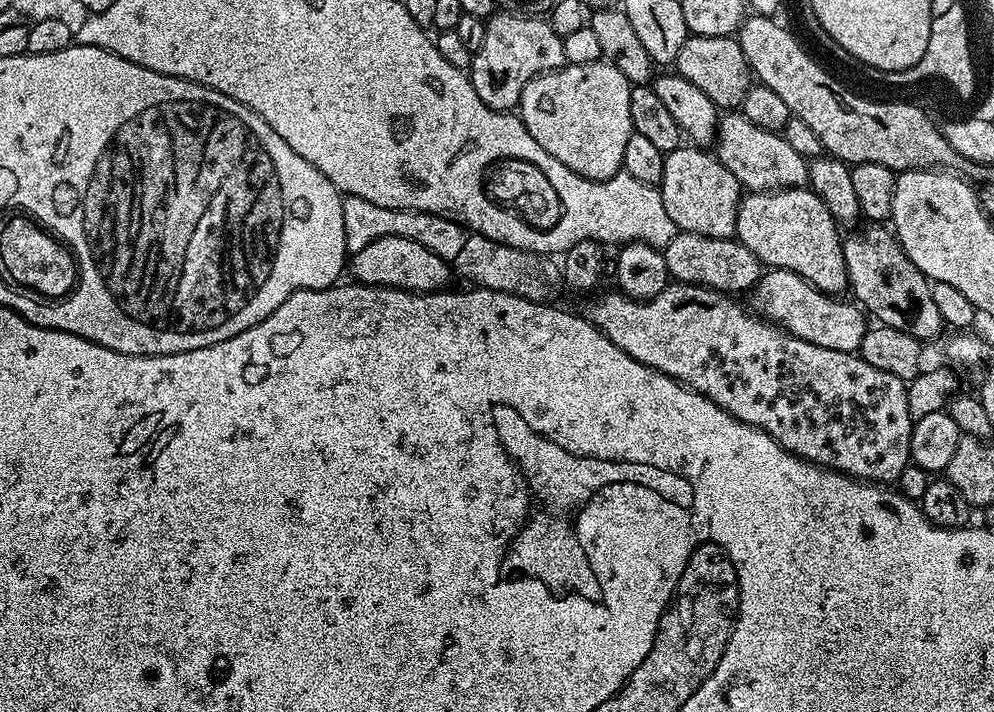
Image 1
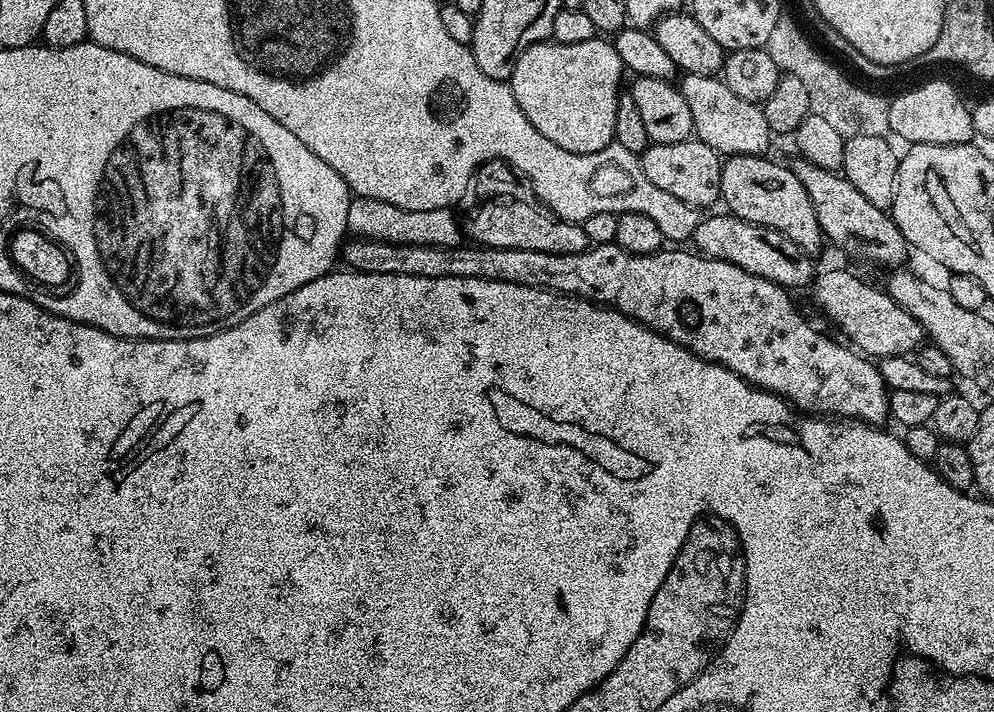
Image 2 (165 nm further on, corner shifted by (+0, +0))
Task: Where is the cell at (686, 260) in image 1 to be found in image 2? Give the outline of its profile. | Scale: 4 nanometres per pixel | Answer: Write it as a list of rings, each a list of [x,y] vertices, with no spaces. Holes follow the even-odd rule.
[[[729,212],[721,213],[703,217],[695,228],[692,242],[697,251],[714,260],[729,261],[748,273],[758,274],[759,277],[781,284],[789,290],[811,285],[816,269],[814,270],[813,257],[809,253],[802,251],[796,243],[790,242],[778,231],[748,223]]]

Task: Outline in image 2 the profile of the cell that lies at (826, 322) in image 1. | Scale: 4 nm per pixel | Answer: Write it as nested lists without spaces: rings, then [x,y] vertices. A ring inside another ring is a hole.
[[[844,268],[821,271],[812,281],[810,292],[817,306],[828,315],[829,322],[845,336],[841,337],[855,351],[869,358],[908,356],[925,343],[923,327],[894,298],[888,296],[883,287],[875,288]]]

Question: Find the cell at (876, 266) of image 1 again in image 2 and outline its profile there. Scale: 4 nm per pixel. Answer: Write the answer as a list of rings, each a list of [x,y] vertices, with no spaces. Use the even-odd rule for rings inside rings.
[[[803,158],[791,161],[790,167],[798,182],[806,186],[814,214],[818,214],[820,230],[829,241],[833,240],[842,251],[860,260],[869,260],[872,264],[900,266],[905,263],[910,246],[885,209],[873,206],[863,194],[858,194],[858,190],[854,190],[854,186],[850,186],[848,179],[840,172],[822,170],[822,166],[814,166]]]

